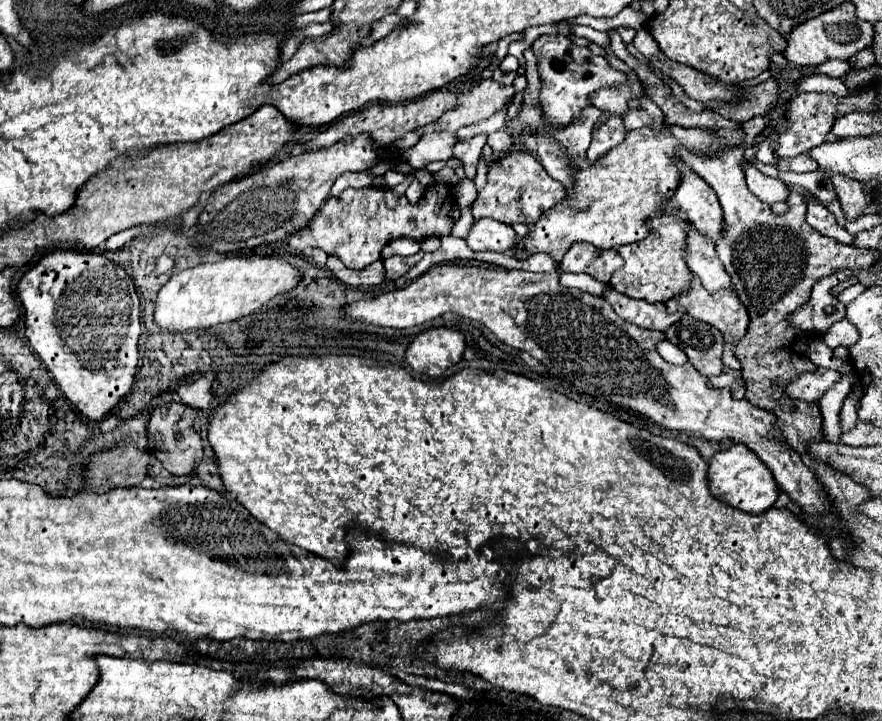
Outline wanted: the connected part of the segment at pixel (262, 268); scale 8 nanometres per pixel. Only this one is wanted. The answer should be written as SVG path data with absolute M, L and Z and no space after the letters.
M224 257L204 263L182 273L176 273L160 289L156 301L156 325L172 331L206 329L218 323L236 321L266 305L280 293L286 293L300 283L300 271L288 261L258 261L248 257Z

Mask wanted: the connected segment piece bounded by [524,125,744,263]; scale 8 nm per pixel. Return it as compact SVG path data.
M664 127L658 135L652 129L628 131L626 139L604 153L596 163L580 169L572 177L574 199L564 197L552 209L540 217L530 233L524 237L524 251L548 253L556 263L562 261L564 253L572 243L584 241L598 249L618 249L624 243L640 241L648 235L646 219L666 209L664 201L676 191L680 175L672 165L670 157L676 155L674 147L684 145L700 155L712 155L722 147L744 143L744 131L690 131L680 127Z

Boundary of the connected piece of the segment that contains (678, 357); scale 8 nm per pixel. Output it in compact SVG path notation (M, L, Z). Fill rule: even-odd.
M662 341L662 345L658 347L658 353L668 361L668 363L674 363L674 365L684 365L688 363L688 357L682 349L674 347L670 341Z

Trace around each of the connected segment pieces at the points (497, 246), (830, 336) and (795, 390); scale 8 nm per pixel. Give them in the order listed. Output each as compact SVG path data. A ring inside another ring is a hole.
M478 219L470 227L466 245L472 251L510 253L516 247L516 233L510 225L500 223L496 219Z
M846 319L844 321L838 321L836 325L832 325L832 329L824 335L824 343L830 349L850 347L856 339L858 339L858 329L854 325L850 325Z
M816 367L814 373L802 373L800 377L796 377L786 387L786 395L792 399L802 399L802 401L818 401L822 399L826 389L832 387L838 379L840 379L838 371Z

